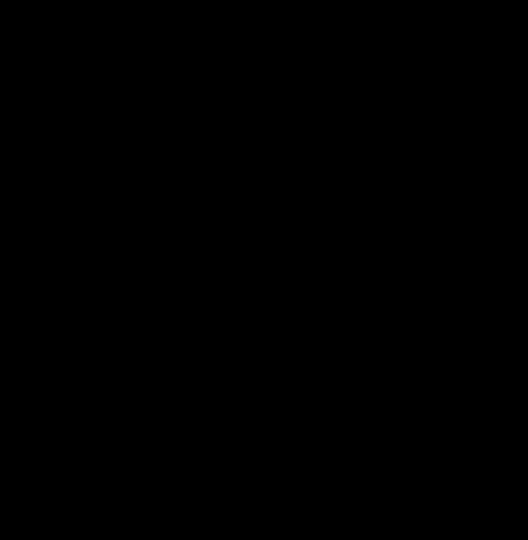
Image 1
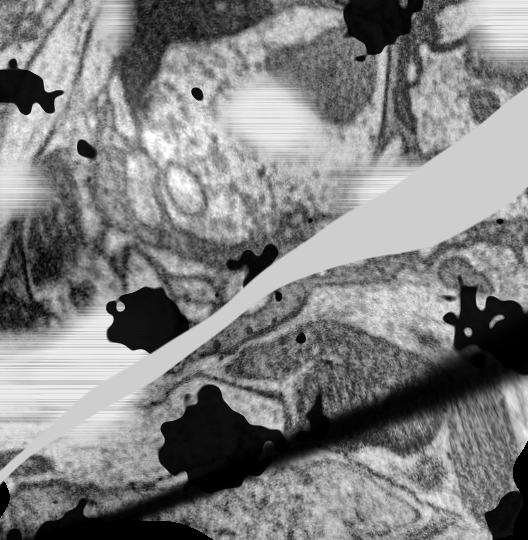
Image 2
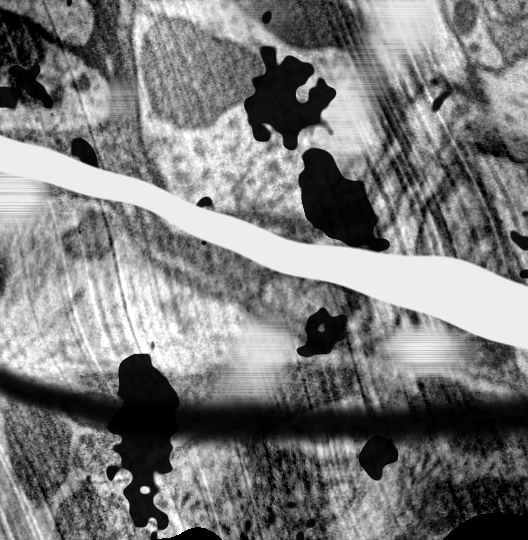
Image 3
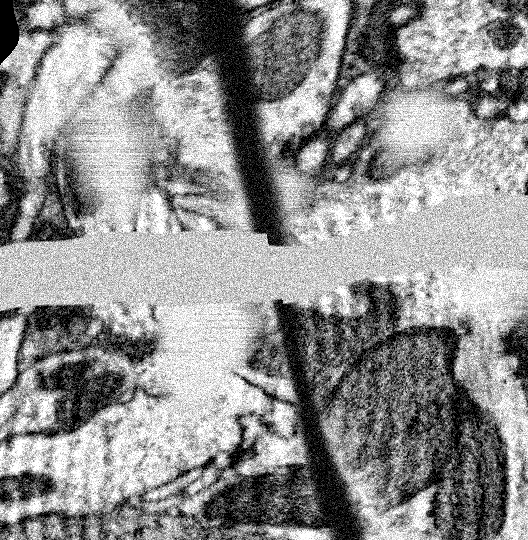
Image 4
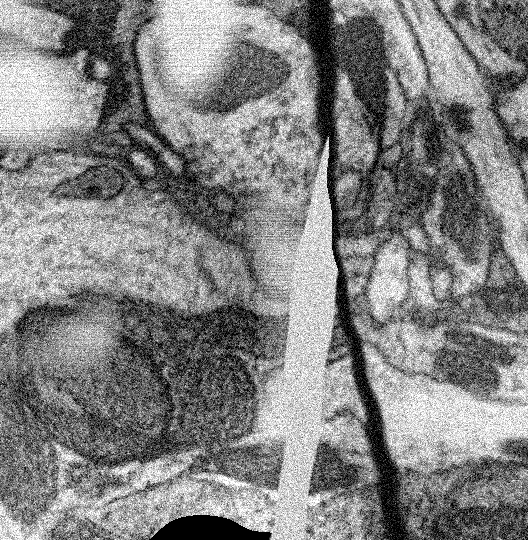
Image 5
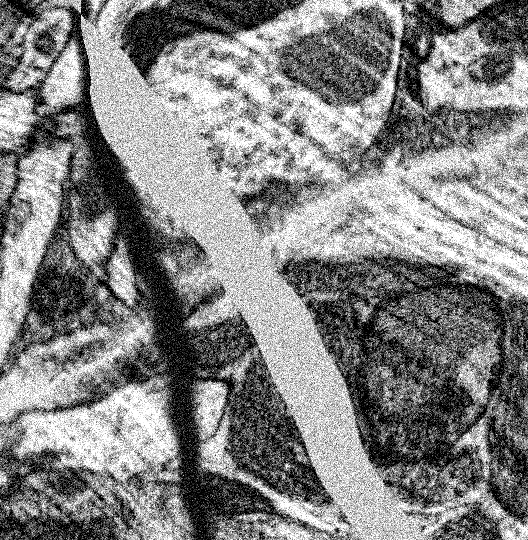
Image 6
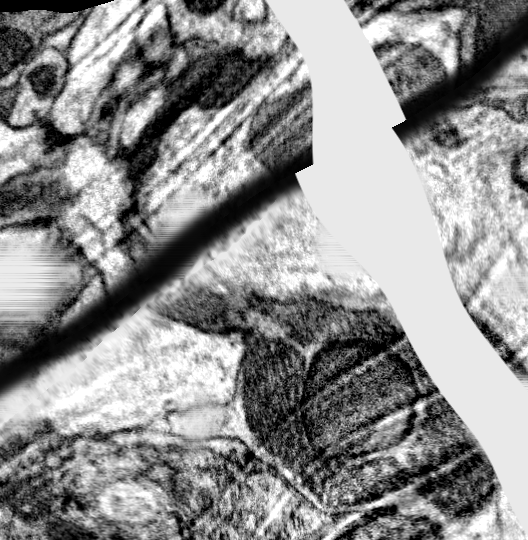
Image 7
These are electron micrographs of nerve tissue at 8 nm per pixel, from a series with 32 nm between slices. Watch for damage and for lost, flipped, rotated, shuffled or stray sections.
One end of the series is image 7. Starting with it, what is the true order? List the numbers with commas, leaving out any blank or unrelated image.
7, 3, 6, 5, 2, 4

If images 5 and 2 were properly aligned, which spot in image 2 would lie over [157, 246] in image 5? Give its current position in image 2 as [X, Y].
[401, 307]

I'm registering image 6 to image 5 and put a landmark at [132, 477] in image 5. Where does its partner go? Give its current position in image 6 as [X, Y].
[398, 492]

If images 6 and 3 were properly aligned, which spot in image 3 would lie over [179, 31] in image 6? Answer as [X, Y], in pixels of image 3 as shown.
[337, 39]

